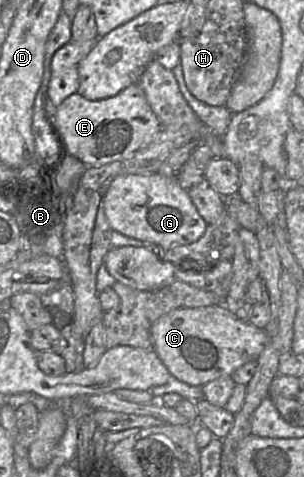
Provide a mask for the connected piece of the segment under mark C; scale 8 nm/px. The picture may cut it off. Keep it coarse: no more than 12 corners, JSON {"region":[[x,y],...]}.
{"region":[[224,305],[174,309],[151,339],[192,386],[257,360],[264,329]]}

